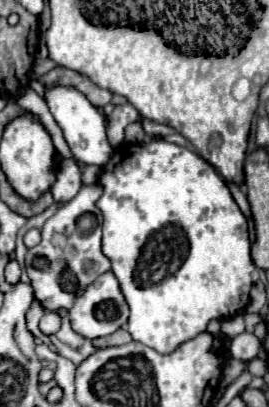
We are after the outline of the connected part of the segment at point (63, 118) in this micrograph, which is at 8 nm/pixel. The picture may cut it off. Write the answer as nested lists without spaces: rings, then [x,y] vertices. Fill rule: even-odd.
[[[55,85],[53,89],[45,89],[45,101],[47,101],[57,125],[63,129],[65,141],[69,143],[75,159],[85,165],[103,167],[111,159],[113,147],[107,141],[105,123],[103,123],[105,119],[99,113],[99,109],[93,107],[81,91],[77,91],[75,87],[69,87],[69,85]]]

